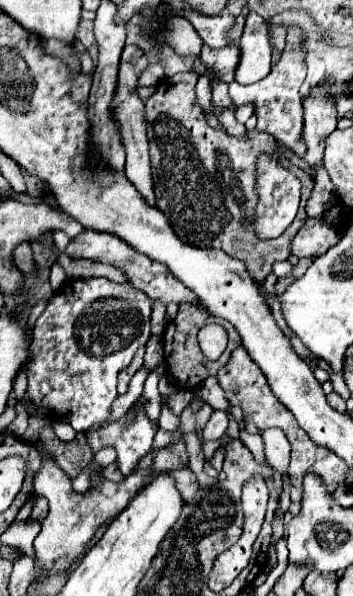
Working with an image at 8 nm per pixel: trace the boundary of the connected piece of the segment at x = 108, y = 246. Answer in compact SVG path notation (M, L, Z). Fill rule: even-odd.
M84 231L80 235L80 239L74 239L68 245L66 255L70 259L92 259L92 261L102 261L102 263L110 263L114 267L120 267L130 277L132 287L142 289L152 301L162 301L164 305L168 305L168 303L176 303L176 305L190 303L190 305L202 307L200 299L188 287L184 287L174 275L170 275L166 265L162 265L158 261L150 261L146 255L132 251L132 247L122 243L122 239L116 239L114 235L106 235L106 233L98 233L98 231Z

